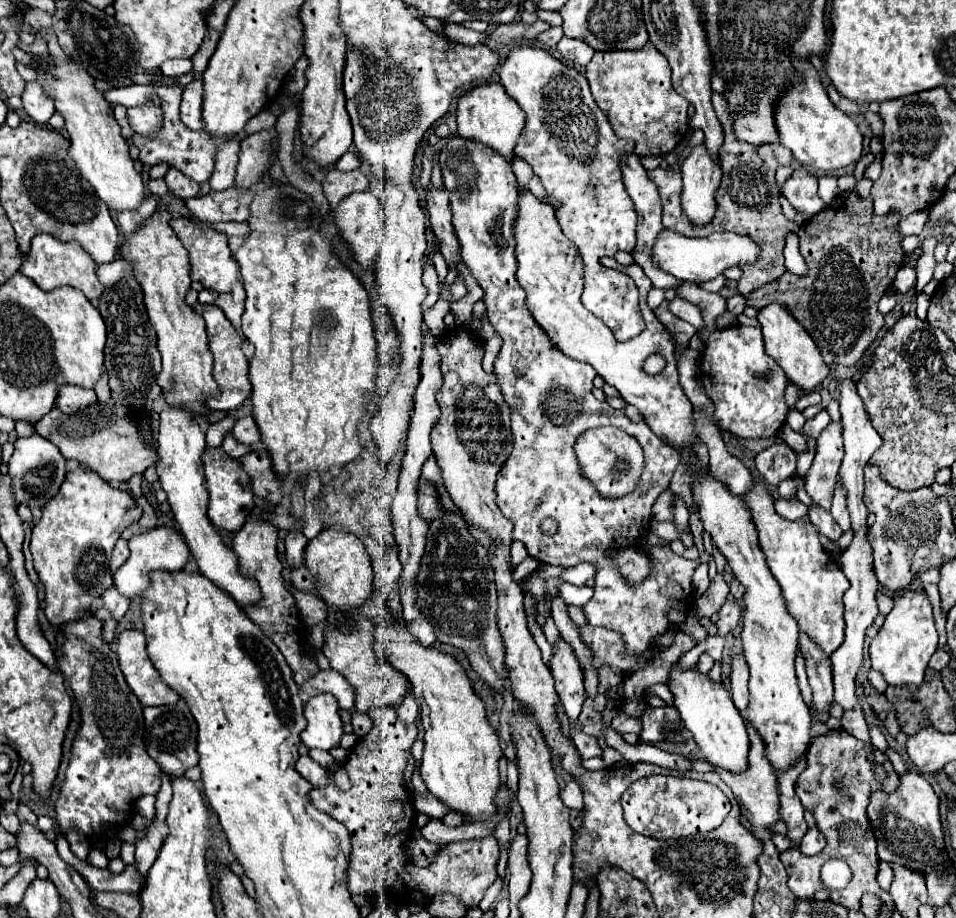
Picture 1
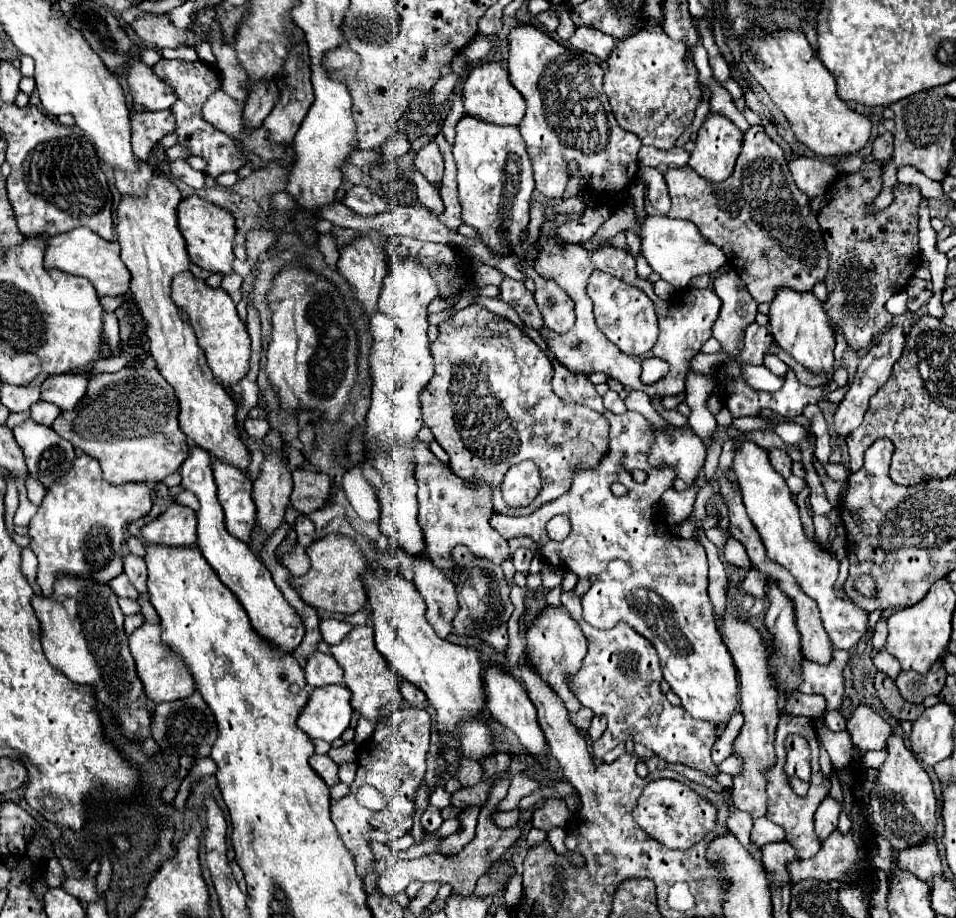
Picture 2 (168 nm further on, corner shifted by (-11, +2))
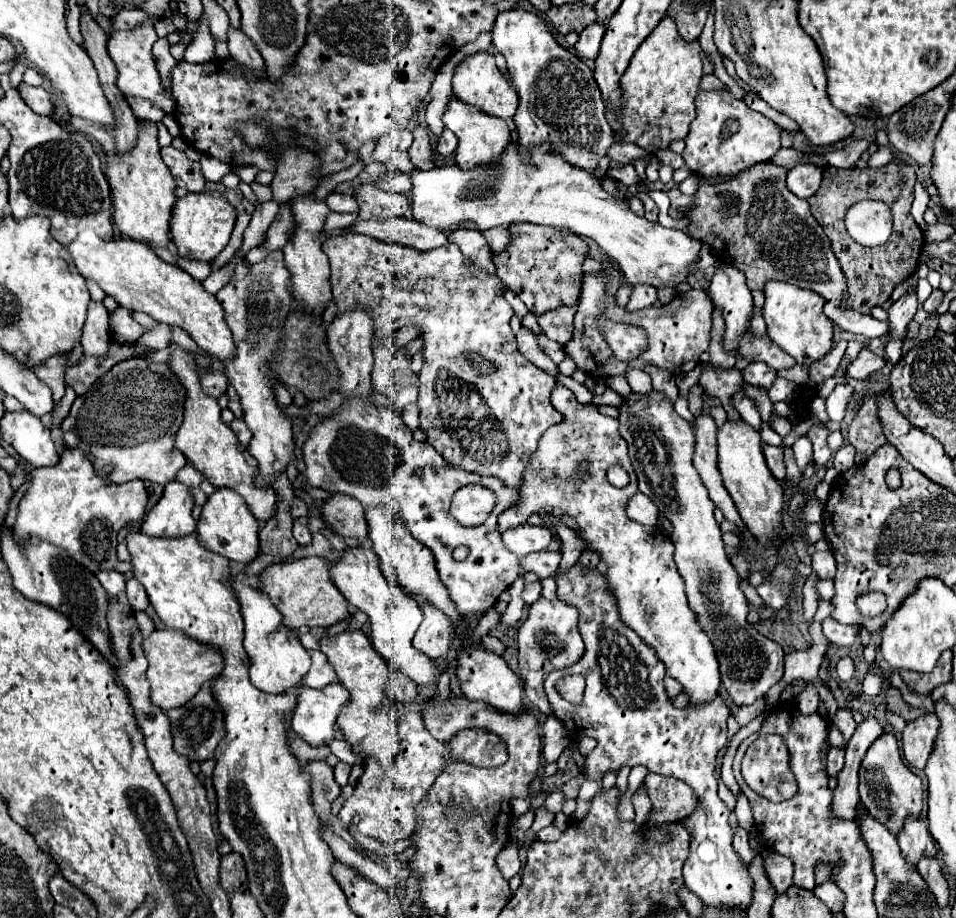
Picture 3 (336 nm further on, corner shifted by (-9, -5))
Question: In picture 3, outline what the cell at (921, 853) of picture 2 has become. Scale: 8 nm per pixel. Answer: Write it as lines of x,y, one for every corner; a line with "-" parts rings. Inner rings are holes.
908,815
908,823
904,823
904,831
898,837
900,849
910,863
918,863
920,857
934,857
936,843
928,831
928,823
922,815

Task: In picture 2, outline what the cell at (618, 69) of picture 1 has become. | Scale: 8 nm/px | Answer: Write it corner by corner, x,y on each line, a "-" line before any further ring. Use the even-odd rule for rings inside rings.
654,24
618,40
606,60
604,92
610,100
612,114
622,128
640,136
642,144
670,150
694,120
702,90
696,68
684,64
686,52
686,44
674,42
660,24

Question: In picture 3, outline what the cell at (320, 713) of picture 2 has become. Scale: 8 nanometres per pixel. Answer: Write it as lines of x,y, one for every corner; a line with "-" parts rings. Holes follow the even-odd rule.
332,683
322,689
300,687
296,707
290,715
292,731
312,747
324,745
334,737
334,723
346,701
348,691
342,683

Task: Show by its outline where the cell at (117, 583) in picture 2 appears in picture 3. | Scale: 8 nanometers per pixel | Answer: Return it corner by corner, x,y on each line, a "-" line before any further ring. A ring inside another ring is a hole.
102,571
102,573
96,573
96,577
100,579
100,583
104,585
104,589
110,593
110,595
118,595
120,591
124,591
124,575
122,573
116,573
116,571

